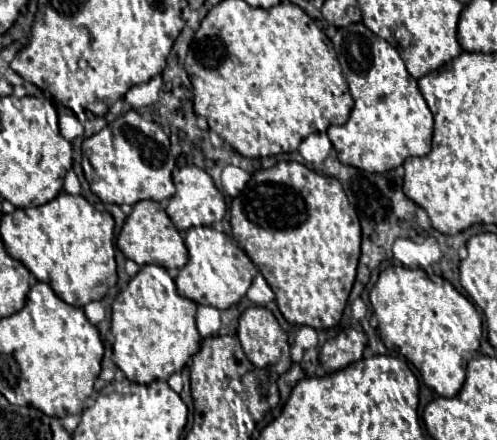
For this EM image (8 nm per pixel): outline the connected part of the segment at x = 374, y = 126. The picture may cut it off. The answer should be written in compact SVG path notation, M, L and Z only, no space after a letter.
M363 23L337 29L331 41L355 99L347 123L327 129L339 161L363 171L383 173L383 169L399 167L407 157L427 155L433 137L433 115L397 49L373 35Z

